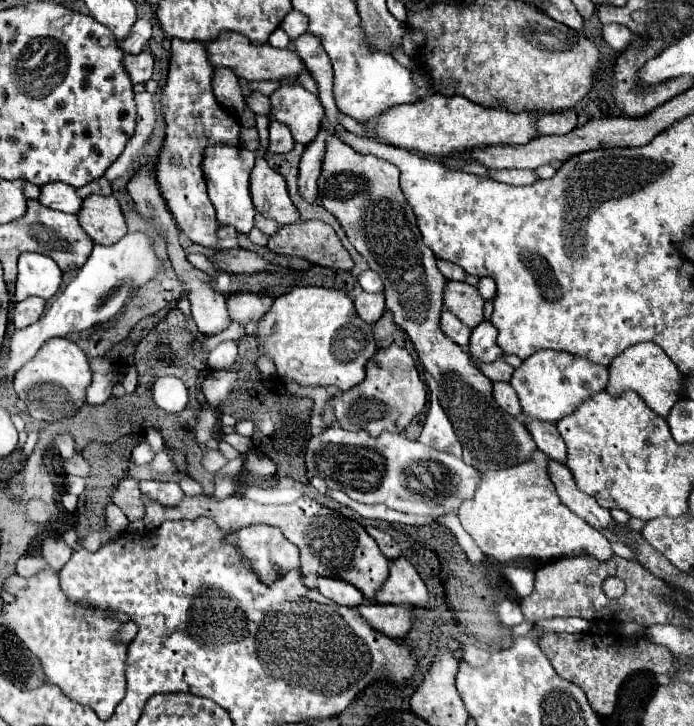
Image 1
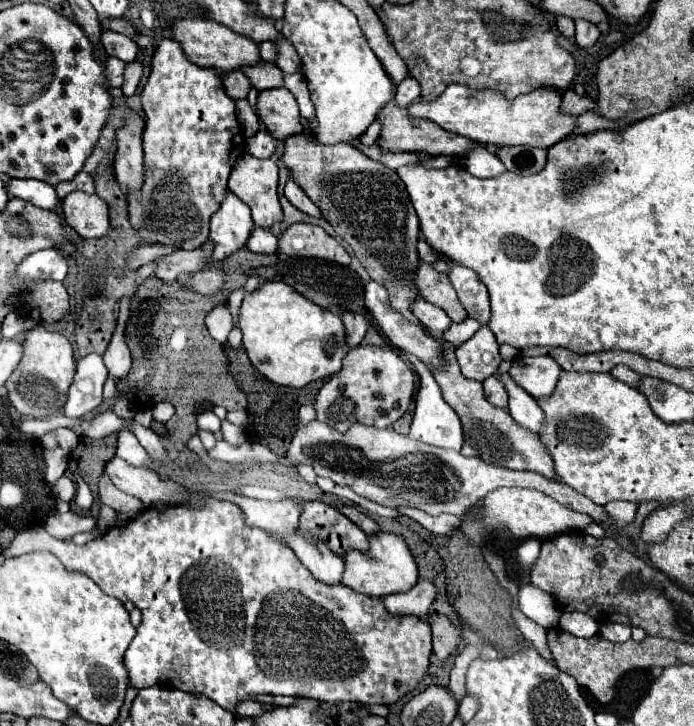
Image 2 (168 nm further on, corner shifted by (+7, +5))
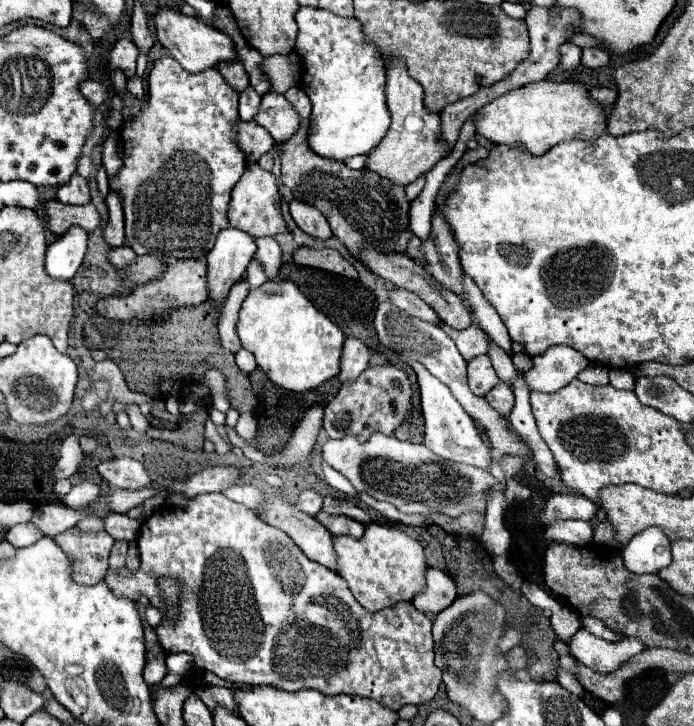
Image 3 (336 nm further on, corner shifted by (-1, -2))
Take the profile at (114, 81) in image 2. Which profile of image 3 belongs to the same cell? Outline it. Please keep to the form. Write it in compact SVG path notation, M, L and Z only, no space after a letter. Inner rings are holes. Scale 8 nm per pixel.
M85 80L79 86L79 92L87 98L89 104L99 106L107 96L109 96L109 88L103 82L95 82L95 80Z

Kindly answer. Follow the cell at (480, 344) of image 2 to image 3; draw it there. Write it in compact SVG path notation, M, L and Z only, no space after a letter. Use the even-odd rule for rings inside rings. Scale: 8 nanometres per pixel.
M477 356L467 364L469 370L469 388L477 396L485 396L499 380L491 366L489 356Z

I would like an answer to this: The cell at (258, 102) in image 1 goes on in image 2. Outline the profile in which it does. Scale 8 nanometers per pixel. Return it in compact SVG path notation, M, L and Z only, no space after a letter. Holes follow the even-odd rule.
M237 71L237 73L227 73L225 75L223 87L225 87L227 95L233 101L239 101L239 99L247 99L247 93L251 89L251 83L249 83L249 79L241 71Z

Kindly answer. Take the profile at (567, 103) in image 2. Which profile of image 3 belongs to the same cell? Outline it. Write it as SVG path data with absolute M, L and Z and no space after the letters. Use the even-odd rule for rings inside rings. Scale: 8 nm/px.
M605 86L593 88L591 90L591 98L595 98L601 104L605 104L607 108L611 108L615 104L615 100L617 100L617 90L615 88L605 88Z

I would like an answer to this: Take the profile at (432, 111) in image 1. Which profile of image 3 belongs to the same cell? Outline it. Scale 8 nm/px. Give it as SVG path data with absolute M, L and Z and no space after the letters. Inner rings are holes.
M543 80L543 82L531 82L523 88L517 88L513 92L507 92L505 96L493 100L491 104L487 104L485 108L479 110L479 120L475 122L477 126L477 134L487 138L493 144L523 144L527 146L527 150L535 156L547 152L549 148L553 148L555 144L561 144L565 140L587 140L593 142L597 140L605 130L607 130L607 108L599 102L595 102L587 88L583 84L577 82L551 82L551 80Z

